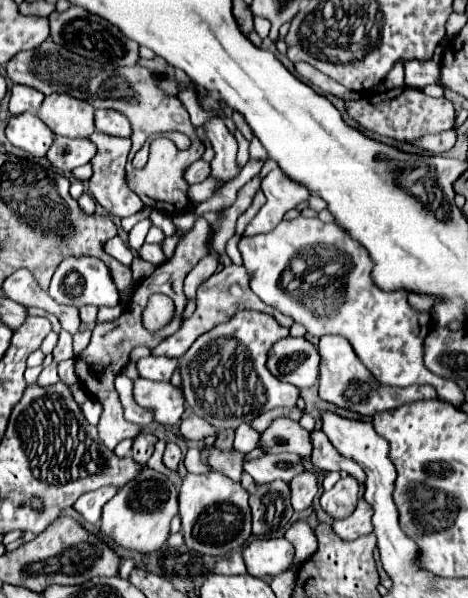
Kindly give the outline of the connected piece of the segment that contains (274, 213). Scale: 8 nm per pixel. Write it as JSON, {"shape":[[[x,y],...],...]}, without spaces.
{"shape":[[[279,169],[271,171],[271,173],[261,181],[261,189],[263,189],[263,193],[265,193],[265,197],[267,197],[267,203],[261,207],[261,211],[259,211],[259,213],[253,217],[253,221],[247,225],[245,237],[273,231],[289,209],[293,209],[293,207],[295,207],[297,203],[301,203],[301,201],[307,201],[309,195],[311,195],[303,185],[293,183],[293,181],[291,181],[287,175],[283,175],[283,171],[279,171]]]}

